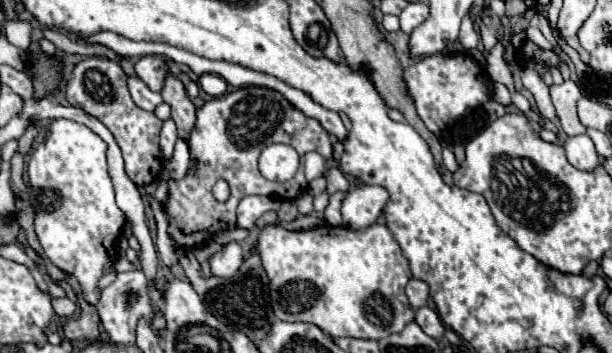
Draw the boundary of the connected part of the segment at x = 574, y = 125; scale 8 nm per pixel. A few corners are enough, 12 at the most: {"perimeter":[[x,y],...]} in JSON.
{"perimeter":[[572,80],[550,88],[562,130],[586,134],[576,102],[582,98]]}

